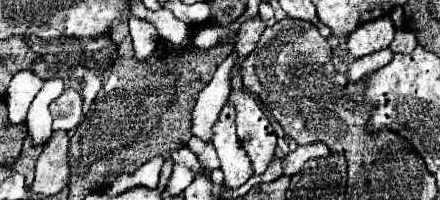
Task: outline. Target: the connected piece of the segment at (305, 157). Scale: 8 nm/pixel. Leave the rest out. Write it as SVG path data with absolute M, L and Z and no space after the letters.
M316 142L314 144L306 144L306 146L298 146L294 152L288 152L284 158L282 158L282 170L284 170L284 176L292 176L296 174L308 160L316 158L316 156L328 156L330 150L326 146L318 146Z

